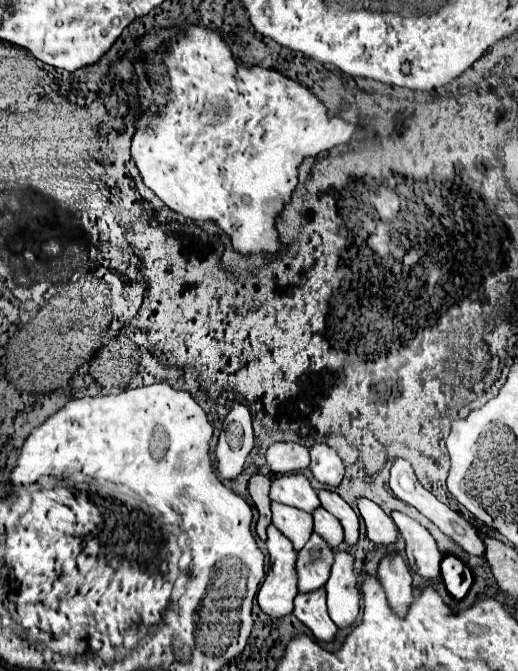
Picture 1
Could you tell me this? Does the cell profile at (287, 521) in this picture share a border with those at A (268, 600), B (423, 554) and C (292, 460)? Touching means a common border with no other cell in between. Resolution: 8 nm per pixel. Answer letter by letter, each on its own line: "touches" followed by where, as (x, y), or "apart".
A: touches (284, 535)
B: apart
C: apart

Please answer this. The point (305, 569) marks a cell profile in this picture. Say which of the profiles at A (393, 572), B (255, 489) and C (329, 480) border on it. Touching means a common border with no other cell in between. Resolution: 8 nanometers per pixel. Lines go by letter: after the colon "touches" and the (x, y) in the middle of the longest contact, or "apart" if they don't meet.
A: apart
B: apart
C: apart

